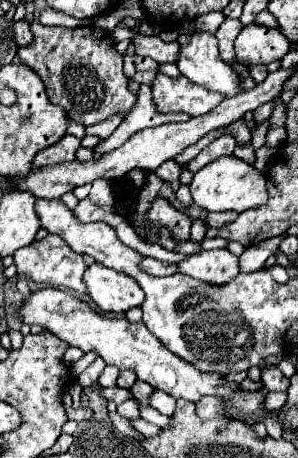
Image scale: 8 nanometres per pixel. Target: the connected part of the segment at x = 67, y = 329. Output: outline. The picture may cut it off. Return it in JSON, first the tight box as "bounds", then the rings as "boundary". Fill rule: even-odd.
{"bounds":[20,288,266,418],"boundary":[[[42,288],[34,292],[26,302],[22,302],[20,308],[22,322],[26,324],[40,324],[42,328],[50,330],[70,346],[78,346],[84,352],[96,350],[106,364],[116,366],[118,370],[134,370],[138,380],[148,382],[156,390],[162,390],[170,394],[172,398],[186,398],[190,402],[198,402],[200,396],[212,394],[212,396],[222,396],[230,398],[230,414],[234,418],[244,418],[250,414],[262,416],[266,410],[262,408],[264,394],[260,392],[246,392],[240,394],[238,384],[226,382],[220,374],[206,374],[190,366],[188,362],[182,362],[178,356],[174,356],[158,338],[146,328],[144,322],[130,322],[126,316],[118,318],[108,318],[104,314],[98,314],[92,310],[84,300],[78,300],[72,292],[58,290],[58,288]]]}

